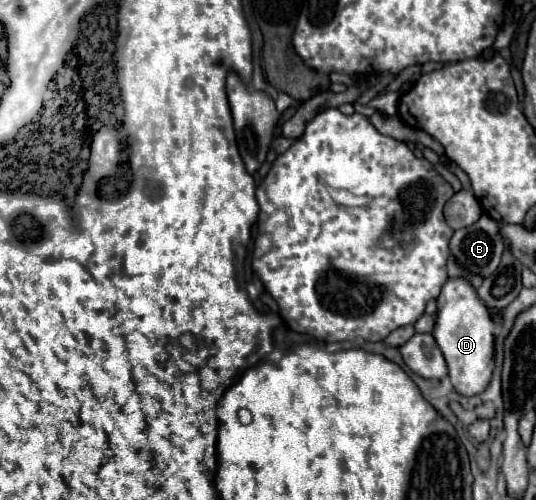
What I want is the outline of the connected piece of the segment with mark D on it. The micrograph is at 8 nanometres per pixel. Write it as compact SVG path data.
M448 280L438 296L438 312L434 326L434 340L440 346L448 364L448 376L454 390L462 396L476 396L486 390L494 370L494 336L488 308L478 298L476 290L464 280Z

